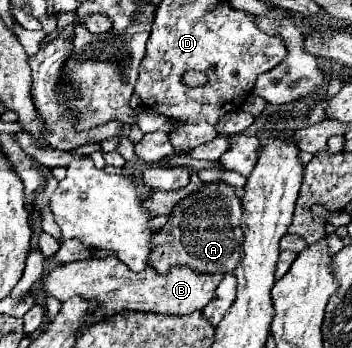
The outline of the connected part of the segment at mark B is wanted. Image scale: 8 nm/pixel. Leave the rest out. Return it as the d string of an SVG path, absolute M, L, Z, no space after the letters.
M108 256L102 260L90 258L54 268L50 276L42 282L42 294L50 294L60 302L66 302L72 296L96 298L100 302L96 314L102 316L112 316L124 310L184 316L200 312L206 304L210 304L216 298L216 286L222 278L224 274L202 274L188 266L172 266L166 274L158 274L152 266L144 268L142 272L134 272L116 256Z

